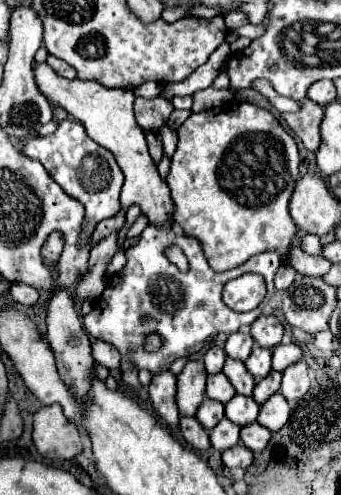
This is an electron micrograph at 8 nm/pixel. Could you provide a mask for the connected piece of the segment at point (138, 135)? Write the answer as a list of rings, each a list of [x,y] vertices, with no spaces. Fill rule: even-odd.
[[[40,64],[38,68],[34,68],[34,76],[36,76],[36,84],[40,88],[40,92],[54,104],[62,106],[66,112],[70,112],[74,118],[78,118],[82,122],[82,126],[86,128],[88,136],[92,136],[94,142],[98,142],[100,146],[104,146],[106,150],[110,150],[118,162],[118,166],[122,168],[126,182],[122,186],[122,194],[120,194],[120,214],[116,214],[110,220],[102,220],[94,234],[92,240],[98,242],[104,236],[108,236],[110,232],[118,230],[124,226],[124,214],[132,204],[142,206],[142,212],[148,216],[148,220],[152,224],[164,224],[164,222],[172,222],[172,202],[170,202],[170,188],[168,184],[160,178],[156,162],[152,160],[150,152],[148,152],[148,144],[144,138],[144,130],[138,126],[134,112],[132,112],[132,104],[134,104],[134,92],[132,90],[120,90],[120,88],[106,88],[98,82],[84,82],[84,80],[66,80],[62,76],[58,76],[48,64]]]

